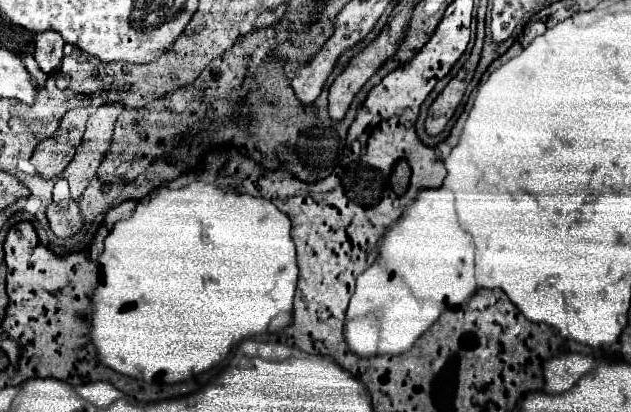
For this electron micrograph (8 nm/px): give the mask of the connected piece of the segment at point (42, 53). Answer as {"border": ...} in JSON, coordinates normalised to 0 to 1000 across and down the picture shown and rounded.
{"border":[[[89,78],[57,83],[54,141],[57,141],[67,175],[82,180],[92,170],[92,160],[98,150],[98,117],[101,117],[101,97]]]}

